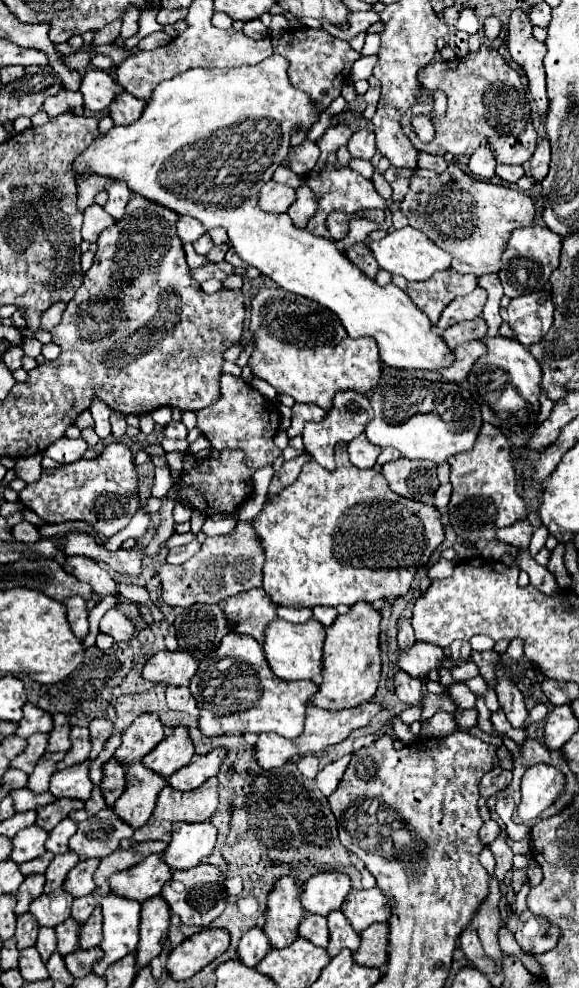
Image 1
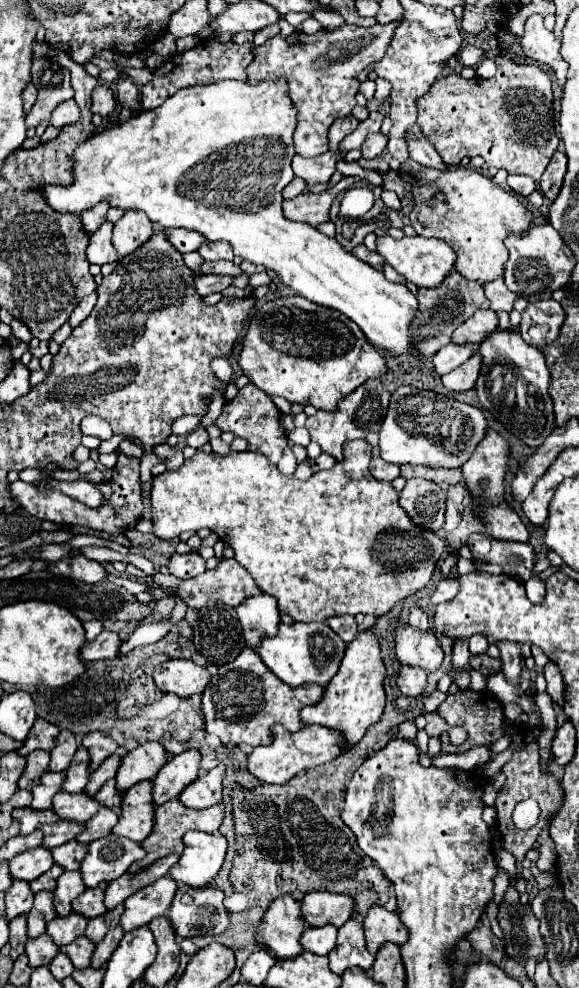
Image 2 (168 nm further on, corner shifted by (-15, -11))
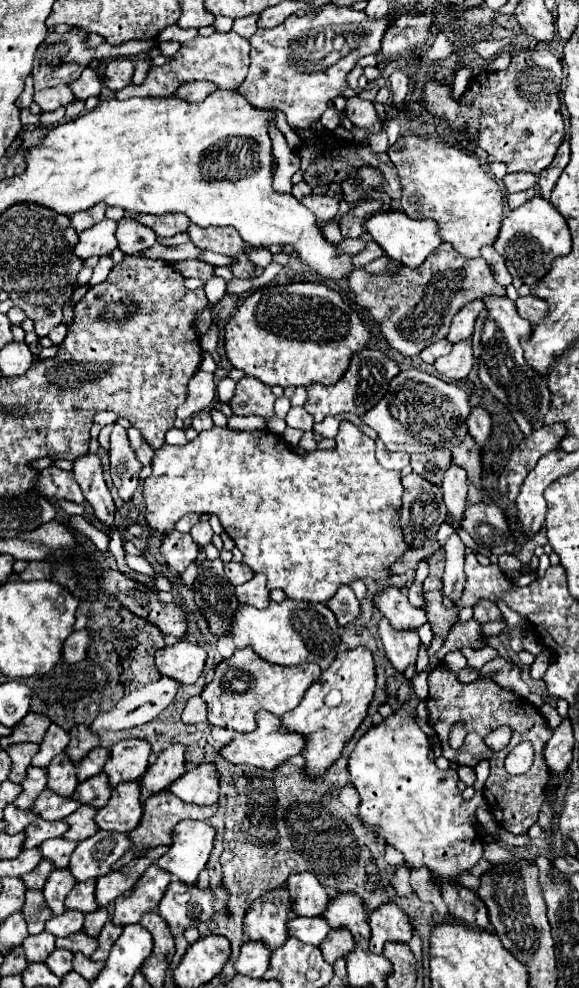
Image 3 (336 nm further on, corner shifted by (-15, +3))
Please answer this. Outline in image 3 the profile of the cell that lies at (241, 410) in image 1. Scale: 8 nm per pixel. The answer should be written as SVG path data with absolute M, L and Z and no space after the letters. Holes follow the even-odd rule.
M244 376L236 384L234 398L228 402L236 416L274 416L274 400L272 390L256 378Z

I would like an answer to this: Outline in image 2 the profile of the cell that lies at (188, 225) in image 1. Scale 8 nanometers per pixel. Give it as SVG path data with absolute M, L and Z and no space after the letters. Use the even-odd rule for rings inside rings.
M174 228L174 230L166 230L168 240L172 242L172 246L178 252L194 252L198 250L198 246L206 240L200 232L192 232L192 230L184 230L184 228Z

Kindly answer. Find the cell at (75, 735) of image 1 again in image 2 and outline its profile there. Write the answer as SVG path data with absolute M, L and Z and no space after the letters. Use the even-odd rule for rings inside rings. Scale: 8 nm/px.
M84 746L78 748L72 766L66 770L66 780L62 784L62 790L66 792L82 792L84 786L90 780L90 772L88 772L88 750L84 750Z

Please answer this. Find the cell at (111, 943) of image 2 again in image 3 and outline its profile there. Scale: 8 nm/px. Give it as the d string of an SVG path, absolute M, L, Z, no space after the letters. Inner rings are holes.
M106 922L104 928L102 928L102 932L100 932L100 936L98 936L98 948L96 948L96 952L90 958L104 962L108 958L108 954L110 954L112 944L118 940L120 934L122 934L122 928L120 926L116 926L112 922Z

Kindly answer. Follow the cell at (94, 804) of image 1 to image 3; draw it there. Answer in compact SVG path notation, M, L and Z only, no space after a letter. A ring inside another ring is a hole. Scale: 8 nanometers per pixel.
M80 806L76 812L72 812L72 816L64 818L64 822L68 824L68 830L64 832L62 838L72 842L82 842L84 838L94 836L98 832L94 816L96 816L96 808Z

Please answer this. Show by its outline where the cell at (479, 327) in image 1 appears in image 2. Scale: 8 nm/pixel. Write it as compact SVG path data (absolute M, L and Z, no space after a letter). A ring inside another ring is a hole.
M448 344L444 348L440 348L434 356L432 356L432 364L434 370L442 376L448 374L450 370L458 368L460 364L464 364L472 354L476 354L480 348L480 344L472 344L472 346L460 346L460 344Z

